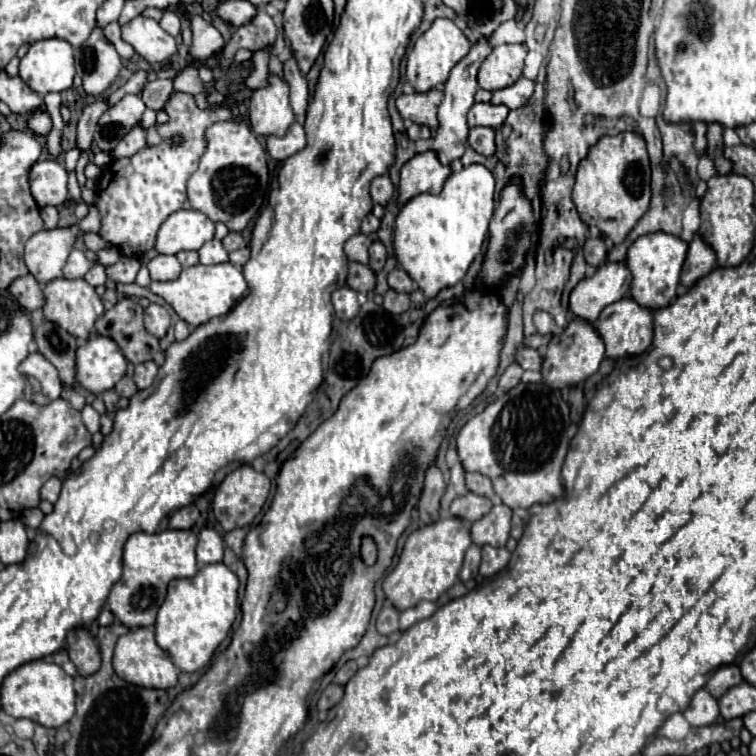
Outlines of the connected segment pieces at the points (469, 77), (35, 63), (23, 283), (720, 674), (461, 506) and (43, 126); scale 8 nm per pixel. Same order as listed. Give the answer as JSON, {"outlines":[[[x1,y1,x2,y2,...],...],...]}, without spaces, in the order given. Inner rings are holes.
{"outlines":[[[478,41,476,45,472,45,470,53,452,69,446,85,444,85,444,99,438,107,438,129,436,129,436,135,434,135,434,141,432,141,432,151,436,151,438,155,438,161,442,165,450,165,454,163,456,159,460,159,466,151,466,145,468,145,468,125,466,125,466,113,468,109,474,105,474,95,478,91,478,81,476,81,476,75,478,75,478,69,482,65,482,61,486,59,486,55,492,51,492,45,488,41]],[[42,39,30,45,28,53,24,55,24,59,20,61,20,77,24,79,24,83,28,83,36,93,40,93,42,97,50,91,64,91,72,87,76,69,74,69,74,47,64,41,64,39]],[[30,273,12,281,8,291,16,297,16,301,20,305,24,305,26,311,34,311,34,309,44,305,44,295,40,293,40,283,36,283,36,279,32,281]],[[724,665,720,669,714,671,712,679,706,683,708,691,712,693,712,697,720,699,720,695,724,695,730,687,734,687,736,683,742,683,742,673,738,665]],[[468,491,462,497,456,497,450,505,450,513,456,517,462,517,464,521,476,521,480,517,484,517,490,509,494,507,494,501,490,497,484,495,476,495,472,491]],[[36,111,32,115,32,119,28,121,28,125,34,129,36,135,48,135,50,129,52,129,52,119,46,111]]]}

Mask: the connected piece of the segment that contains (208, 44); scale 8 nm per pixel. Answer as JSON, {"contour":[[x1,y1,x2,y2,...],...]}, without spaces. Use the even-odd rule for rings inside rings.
{"contour":[[200,15,192,19,192,33,194,33,194,41,188,49,188,55,198,63,208,61,214,53,218,53,224,47,224,37,220,35,220,31]]}

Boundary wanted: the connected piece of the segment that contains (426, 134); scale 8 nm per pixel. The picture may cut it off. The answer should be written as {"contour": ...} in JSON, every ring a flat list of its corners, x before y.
{"contour":[[406,121,406,129,408,129,408,137,410,137,412,141,416,141,416,139,430,139,430,135,432,135,428,127,416,125,416,123,412,123,412,121]]}

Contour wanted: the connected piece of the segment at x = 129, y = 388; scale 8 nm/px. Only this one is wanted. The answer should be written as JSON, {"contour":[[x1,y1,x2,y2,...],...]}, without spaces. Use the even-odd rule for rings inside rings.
{"contour":[[122,377,118,383,116,383,116,393,118,395,122,395,122,397,132,397,136,391,138,391,138,387,136,387,136,383,132,381,132,377]]}

